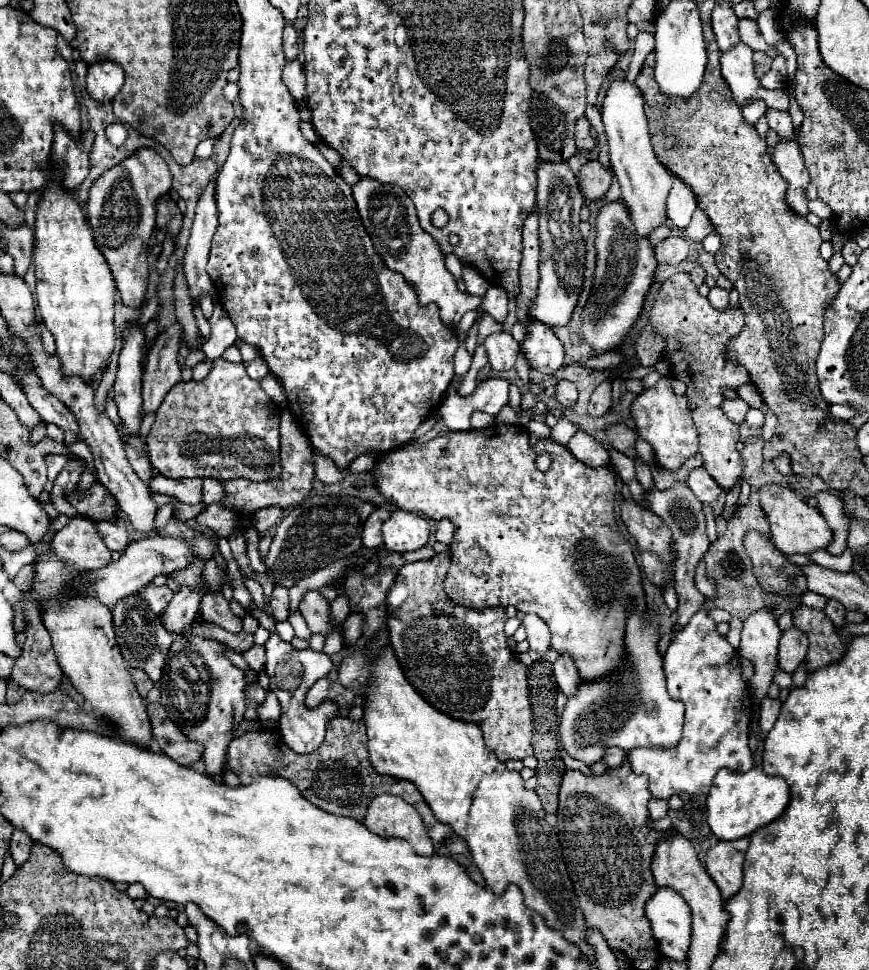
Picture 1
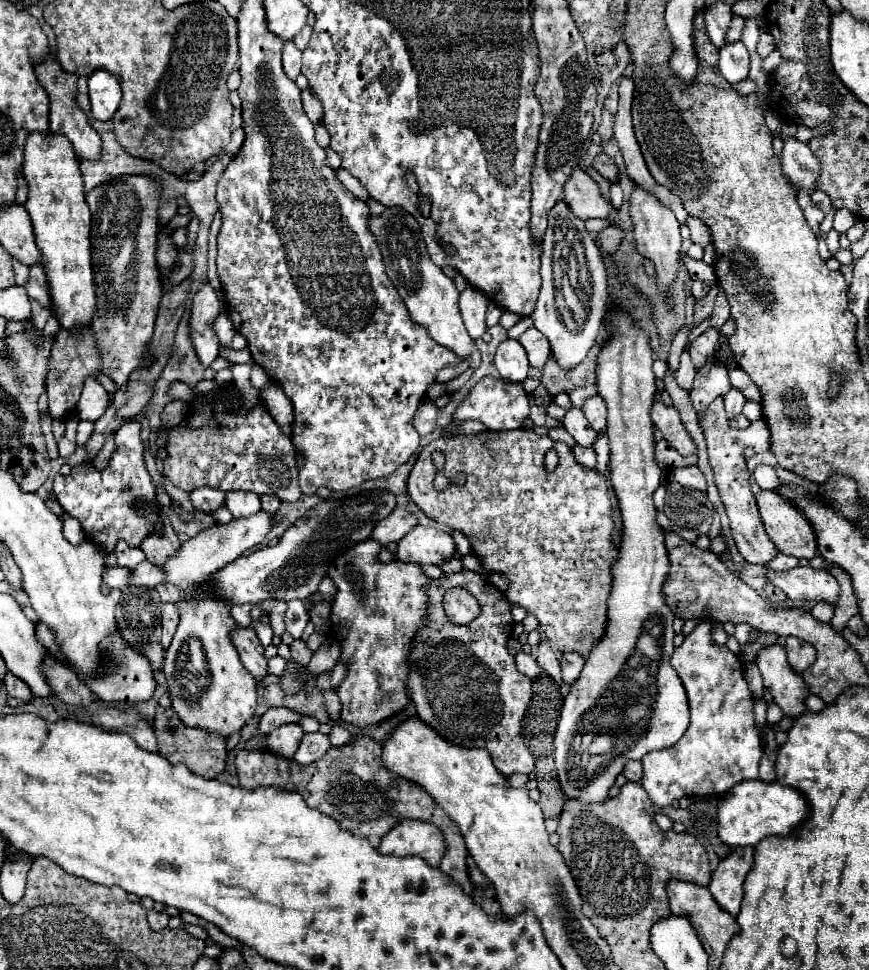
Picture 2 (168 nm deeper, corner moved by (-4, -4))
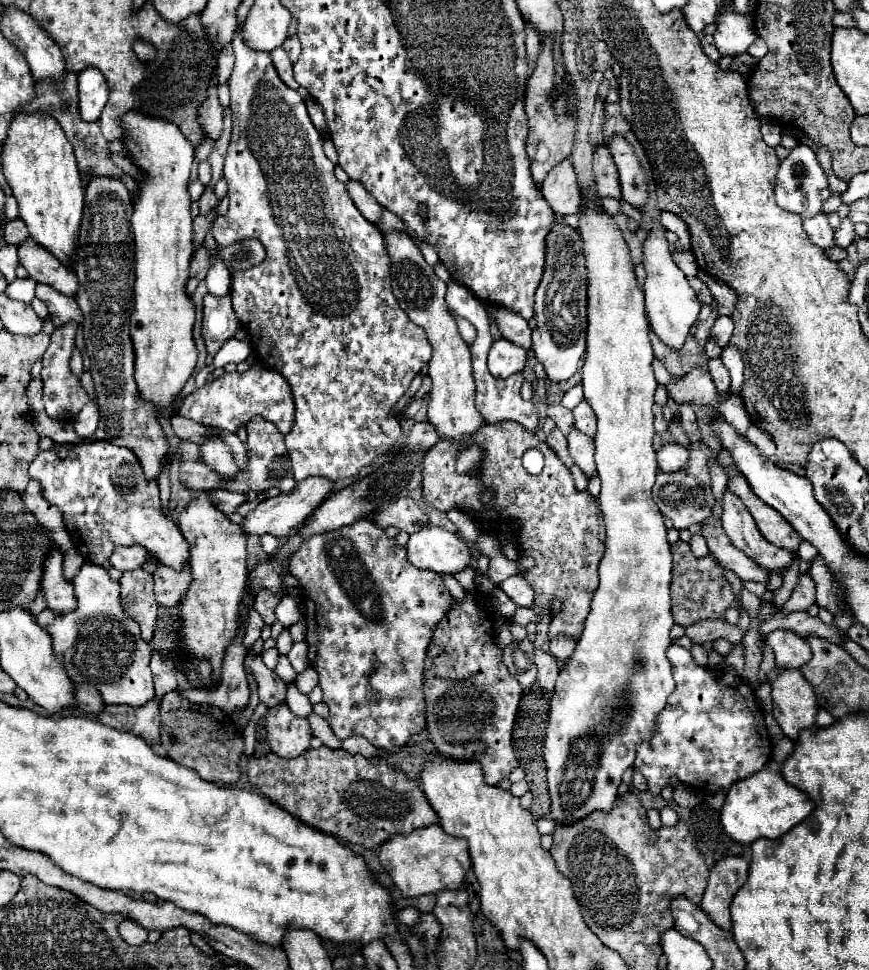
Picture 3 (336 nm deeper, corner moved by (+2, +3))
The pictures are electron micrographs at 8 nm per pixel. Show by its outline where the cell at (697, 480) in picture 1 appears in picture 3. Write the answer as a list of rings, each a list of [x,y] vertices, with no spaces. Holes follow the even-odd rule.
[[[675,443],[663,445],[663,449],[657,453],[657,463],[659,463],[659,469],[663,473],[681,471],[683,467],[687,467],[687,459],[689,459],[687,449],[683,449],[683,447],[675,445]]]

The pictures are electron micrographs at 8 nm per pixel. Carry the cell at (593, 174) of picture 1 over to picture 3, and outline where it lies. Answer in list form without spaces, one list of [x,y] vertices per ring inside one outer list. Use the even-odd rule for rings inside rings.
[[[569,159],[561,161],[549,171],[547,179],[541,183],[541,193],[555,215],[579,213],[581,191],[577,183],[577,173]]]

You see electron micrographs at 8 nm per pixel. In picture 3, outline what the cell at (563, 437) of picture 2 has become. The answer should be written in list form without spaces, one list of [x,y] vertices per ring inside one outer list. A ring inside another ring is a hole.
[[[555,428],[552,433],[547,435],[547,445],[559,455],[559,459],[561,459],[567,467],[573,465],[573,459],[571,459],[571,455],[569,455],[567,439],[560,430]]]

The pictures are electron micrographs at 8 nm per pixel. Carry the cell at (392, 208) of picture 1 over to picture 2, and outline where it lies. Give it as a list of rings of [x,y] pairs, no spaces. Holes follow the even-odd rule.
[[[387,208],[381,216],[371,216],[369,230],[375,234],[379,242],[387,276],[391,278],[399,296],[403,298],[413,322],[425,326],[427,334],[431,334],[431,338],[437,344],[449,348],[461,360],[469,360],[469,368],[477,370],[481,364],[481,354],[473,338],[467,334],[463,318],[459,314],[459,306],[457,306],[459,290],[455,288],[453,280],[447,278],[441,272],[441,268],[435,266],[433,260],[429,258],[417,220],[399,208]]]

